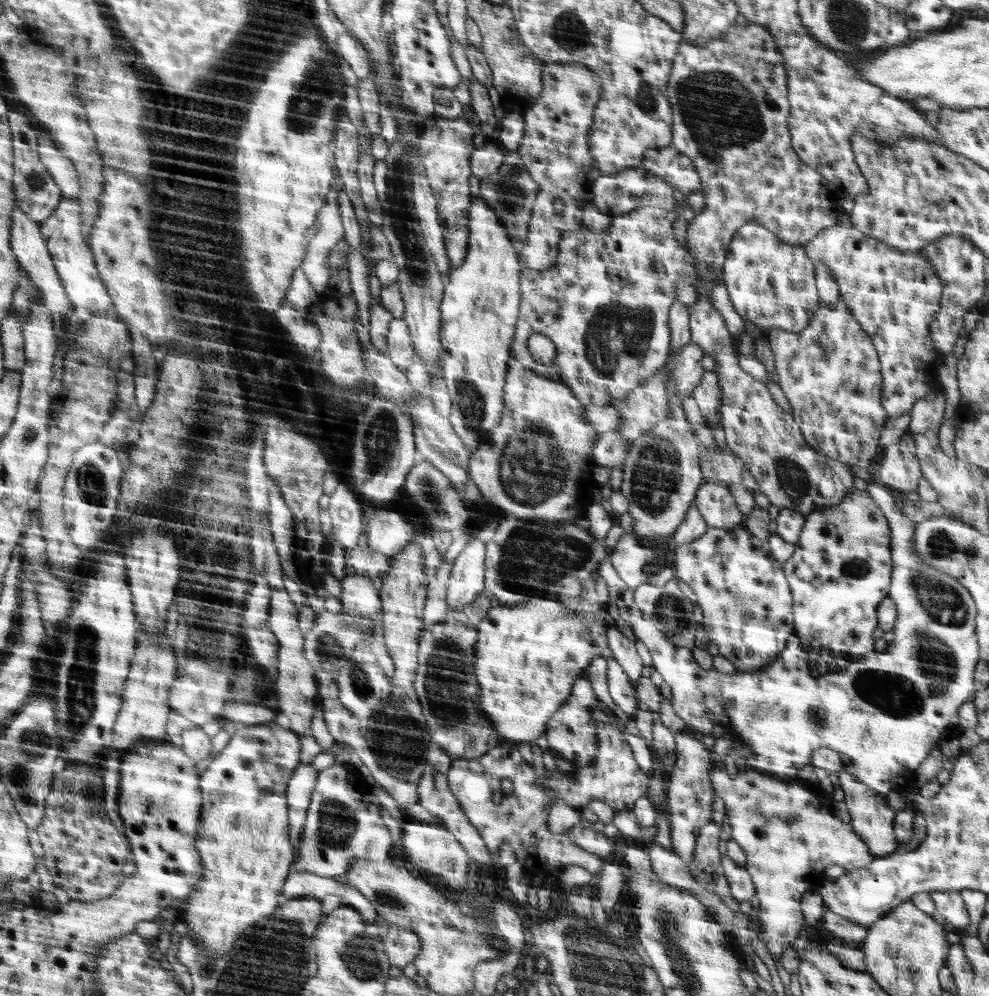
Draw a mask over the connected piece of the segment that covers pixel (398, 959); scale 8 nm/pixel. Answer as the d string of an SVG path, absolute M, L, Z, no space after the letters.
M381 918L366 924L371 936L382 939L386 945L386 953L390 957L391 966L403 969L413 962L422 949L422 938L411 927L386 923Z

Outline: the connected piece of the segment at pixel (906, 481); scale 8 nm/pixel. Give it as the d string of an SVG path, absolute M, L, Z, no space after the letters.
M904 433L896 444L884 448L880 458L880 482L898 495L919 488L923 479L915 438Z

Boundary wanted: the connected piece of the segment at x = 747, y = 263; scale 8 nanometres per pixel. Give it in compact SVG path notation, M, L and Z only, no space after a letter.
M754 221L734 234L721 274L731 294L734 310L767 334L773 328L800 332L810 324L819 308L815 266L807 248L784 243L774 232Z

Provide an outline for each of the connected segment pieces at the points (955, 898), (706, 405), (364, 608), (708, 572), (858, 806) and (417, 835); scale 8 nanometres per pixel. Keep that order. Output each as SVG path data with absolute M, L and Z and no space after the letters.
M935 890L929 894L936 910L946 921L957 927L959 931L967 927L971 920L970 912L967 910L967 905L959 891L943 890L940 892Z
M711 369L703 375L702 380L696 385L692 398L696 400L701 415L705 418L707 426L713 431L714 426L721 422L722 414L719 412L722 404L718 376Z
M354 574L341 580L341 588L339 597L343 604L344 615L372 614L378 631L381 631L383 623L378 583L367 576Z
M709 527L702 537L688 544L675 544L674 578L682 580L694 590L698 606L703 612L702 627L711 641L712 650L732 662L736 670L759 672L774 664L778 654L787 646L792 634L792 594L784 578L783 568L764 550L762 541L747 527L732 529Z
M843 766L842 771L838 771L838 779L840 786L845 794L844 804L851 814L851 821L849 822L855 830L864 839L868 847L871 848L872 855L876 858L888 857L896 853L898 846L898 839L895 837L895 812L890 809L886 799L880 792L872 790L867 784L860 783L852 772L846 771Z
M412 819L405 822L401 830L403 831L401 860L404 864L408 862L407 867L422 875L438 874L439 878L448 878L446 883L455 890L463 890L466 887L468 864L472 863L472 859L445 826Z

